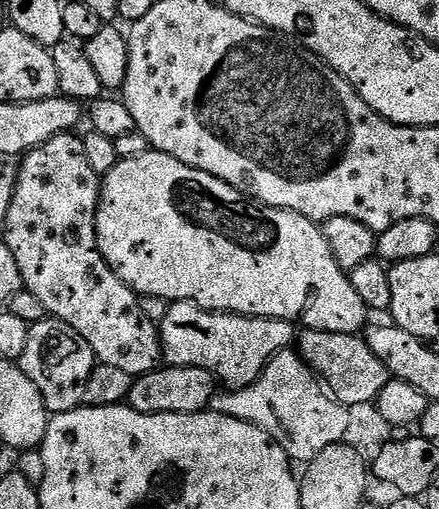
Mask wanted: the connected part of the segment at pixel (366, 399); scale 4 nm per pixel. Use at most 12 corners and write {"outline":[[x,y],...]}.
{"outline":[[303,329],[296,353],[348,408],[392,381],[358,334]]}

